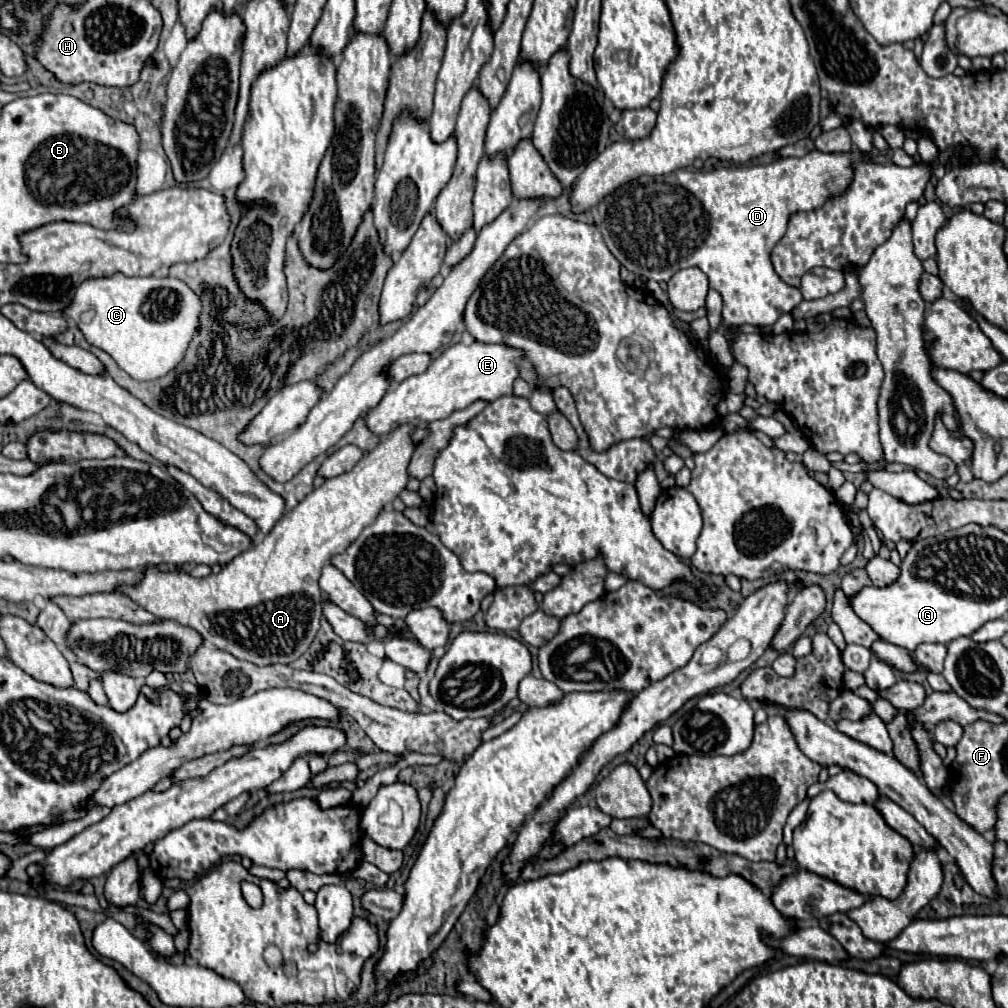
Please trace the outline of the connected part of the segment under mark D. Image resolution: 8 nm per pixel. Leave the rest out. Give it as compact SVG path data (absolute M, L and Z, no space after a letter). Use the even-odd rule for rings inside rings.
M818 150L804 158L780 158L760 166L728 166L709 171L688 167L670 176L640 176L606 196L598 206L598 230L616 260L648 280L670 280L678 270L698 266L709 280L709 288L722 294L722 324L738 328L742 324L768 326L782 314L788 314L802 302L798 288L784 284L772 268L770 250L786 232L786 220L792 212L814 210L830 196L840 194L852 180L852 162L868 160L866 154L822 154Z

